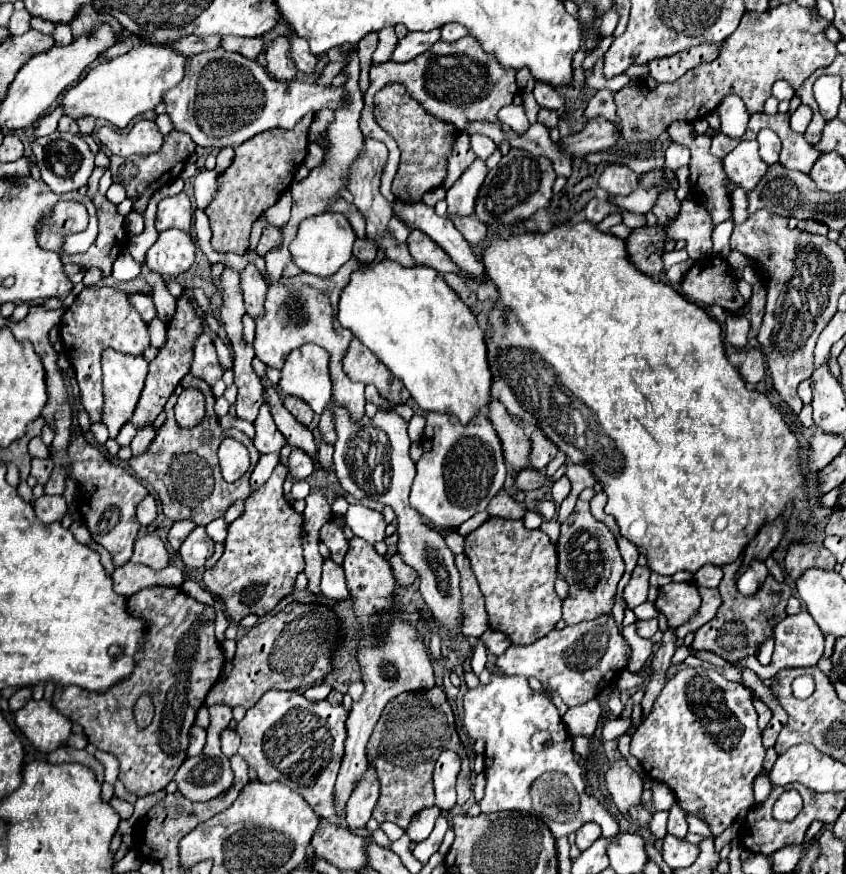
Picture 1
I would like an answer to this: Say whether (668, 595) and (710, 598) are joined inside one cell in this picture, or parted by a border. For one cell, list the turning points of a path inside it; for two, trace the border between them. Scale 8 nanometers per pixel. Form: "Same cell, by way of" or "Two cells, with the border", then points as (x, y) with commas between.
Two cells, with the border (676, 631), (679, 626), (688, 622), (688, 619), (696, 616), (701, 607), (701, 597), (696, 585)

